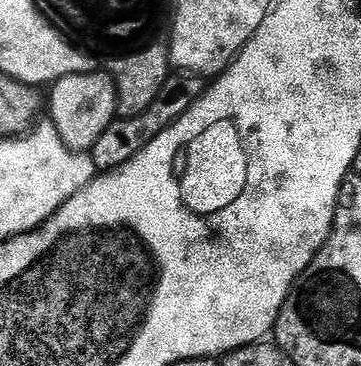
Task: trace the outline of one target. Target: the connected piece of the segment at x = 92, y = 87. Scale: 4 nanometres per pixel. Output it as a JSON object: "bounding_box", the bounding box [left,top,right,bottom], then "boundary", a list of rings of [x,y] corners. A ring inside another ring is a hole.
{"bounding_box":[50,72,117,152],"boundary":[[[92,72],[87,74],[71,74],[60,78],[51,87],[52,114],[50,121],[58,128],[58,136],[62,136],[65,146],[77,152],[91,151],[94,140],[106,132],[106,128],[117,117],[116,83],[113,75]]]}

